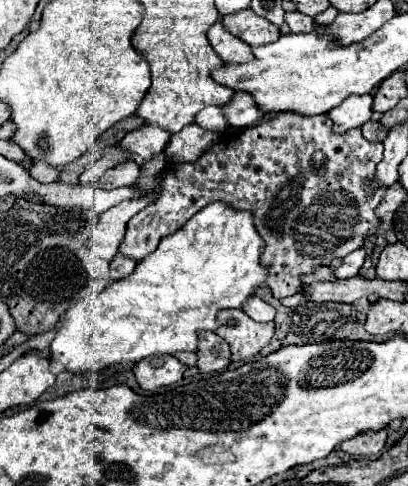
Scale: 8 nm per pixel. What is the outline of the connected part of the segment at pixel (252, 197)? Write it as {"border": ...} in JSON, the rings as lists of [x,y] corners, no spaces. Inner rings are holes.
{"border":[[[278,112],[274,118],[244,128],[242,134],[222,138],[210,146],[194,164],[168,166],[164,170],[164,184],[158,200],[128,222],[120,252],[134,256],[134,260],[142,260],[158,246],[160,238],[180,230],[202,206],[214,200],[224,200],[238,210],[254,212],[256,228],[266,240],[266,252],[262,254],[262,260],[270,264],[268,286],[274,298],[282,300],[300,292],[304,286],[304,274],[314,272],[320,266],[330,266],[334,258],[342,260],[346,254],[364,244],[370,230],[376,230],[380,226],[376,208],[384,200],[388,186],[376,186],[370,196],[364,190],[364,184],[374,180],[376,164],[380,160],[382,144],[364,140],[360,128],[336,134],[332,130],[332,120],[327,115],[300,116],[296,112]]]}

